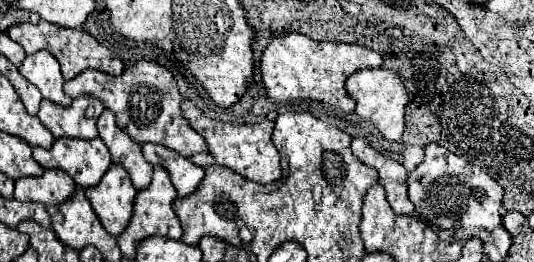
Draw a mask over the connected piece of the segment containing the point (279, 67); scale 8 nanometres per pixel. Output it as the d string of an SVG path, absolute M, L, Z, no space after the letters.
M284 34L274 38L264 54L260 64L262 86L272 102L286 100L318 100L330 108L342 112L354 112L354 102L344 90L344 82L350 74L364 68L380 68L382 56L370 48L356 44L340 42L316 42L302 34Z

